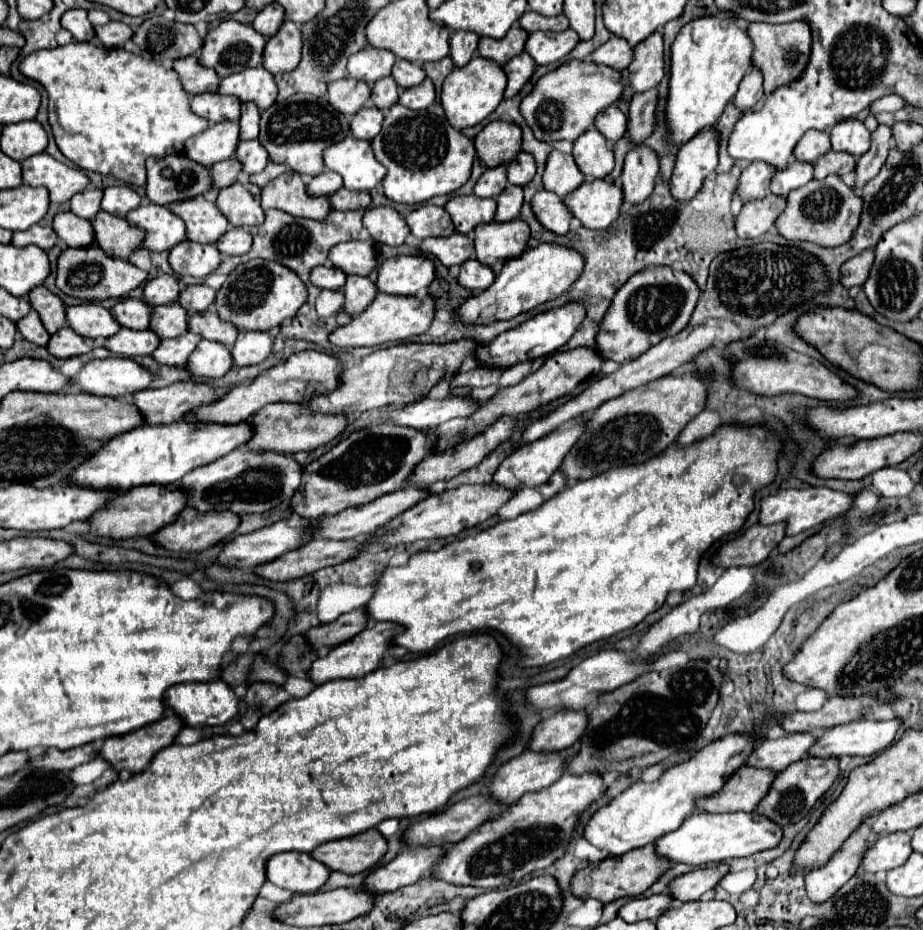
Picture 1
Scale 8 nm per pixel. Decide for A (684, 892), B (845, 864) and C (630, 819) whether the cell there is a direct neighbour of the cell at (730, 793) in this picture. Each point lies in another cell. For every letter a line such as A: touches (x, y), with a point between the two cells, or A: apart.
A: apart
B: apart
C: touches (718, 789)

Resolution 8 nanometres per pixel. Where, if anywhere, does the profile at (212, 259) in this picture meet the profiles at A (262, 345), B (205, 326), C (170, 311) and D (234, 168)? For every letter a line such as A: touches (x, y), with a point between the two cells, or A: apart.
A: apart
B: apart
C: apart
D: apart

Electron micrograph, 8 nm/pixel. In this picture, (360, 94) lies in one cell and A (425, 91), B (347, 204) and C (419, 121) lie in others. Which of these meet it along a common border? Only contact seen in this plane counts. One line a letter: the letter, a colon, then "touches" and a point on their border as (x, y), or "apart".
A: apart
B: apart
C: apart

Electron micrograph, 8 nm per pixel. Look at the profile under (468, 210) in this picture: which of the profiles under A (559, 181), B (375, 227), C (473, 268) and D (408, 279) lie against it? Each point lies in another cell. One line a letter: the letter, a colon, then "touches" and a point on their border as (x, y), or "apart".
A: apart
B: apart
C: apart
D: apart

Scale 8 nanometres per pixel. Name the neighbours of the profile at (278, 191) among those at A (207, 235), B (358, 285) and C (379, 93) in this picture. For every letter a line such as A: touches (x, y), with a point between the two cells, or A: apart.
A: apart
B: apart
C: apart

